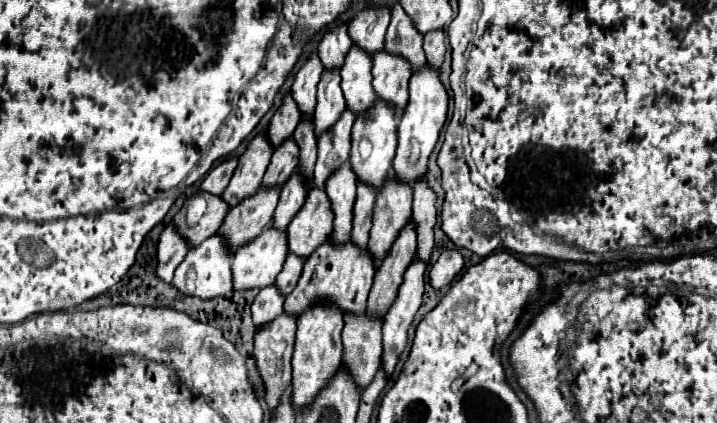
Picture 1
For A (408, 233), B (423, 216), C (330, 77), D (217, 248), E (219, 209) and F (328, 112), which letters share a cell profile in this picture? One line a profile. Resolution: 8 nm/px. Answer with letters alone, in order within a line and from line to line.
A
B
C F
D
E

